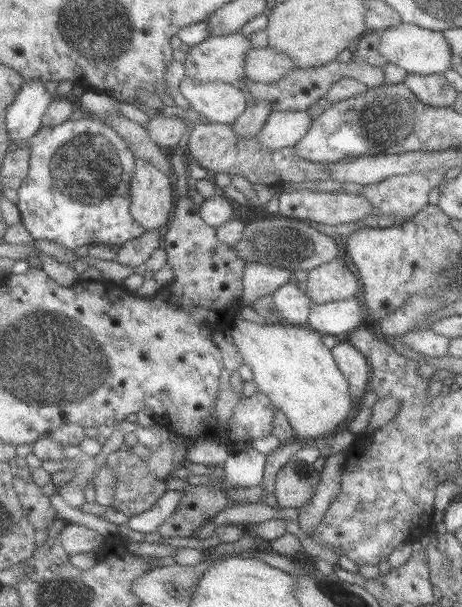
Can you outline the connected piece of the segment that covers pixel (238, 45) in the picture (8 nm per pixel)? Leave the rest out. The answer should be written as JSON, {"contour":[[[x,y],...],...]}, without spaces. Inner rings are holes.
{"contour":[[[241,32],[231,33],[229,35],[210,36],[203,43],[192,46],[187,52],[187,58],[183,63],[185,65],[185,74],[198,82],[227,82],[236,84],[239,79],[245,78],[246,53],[253,47],[251,39],[242,35]]]}

